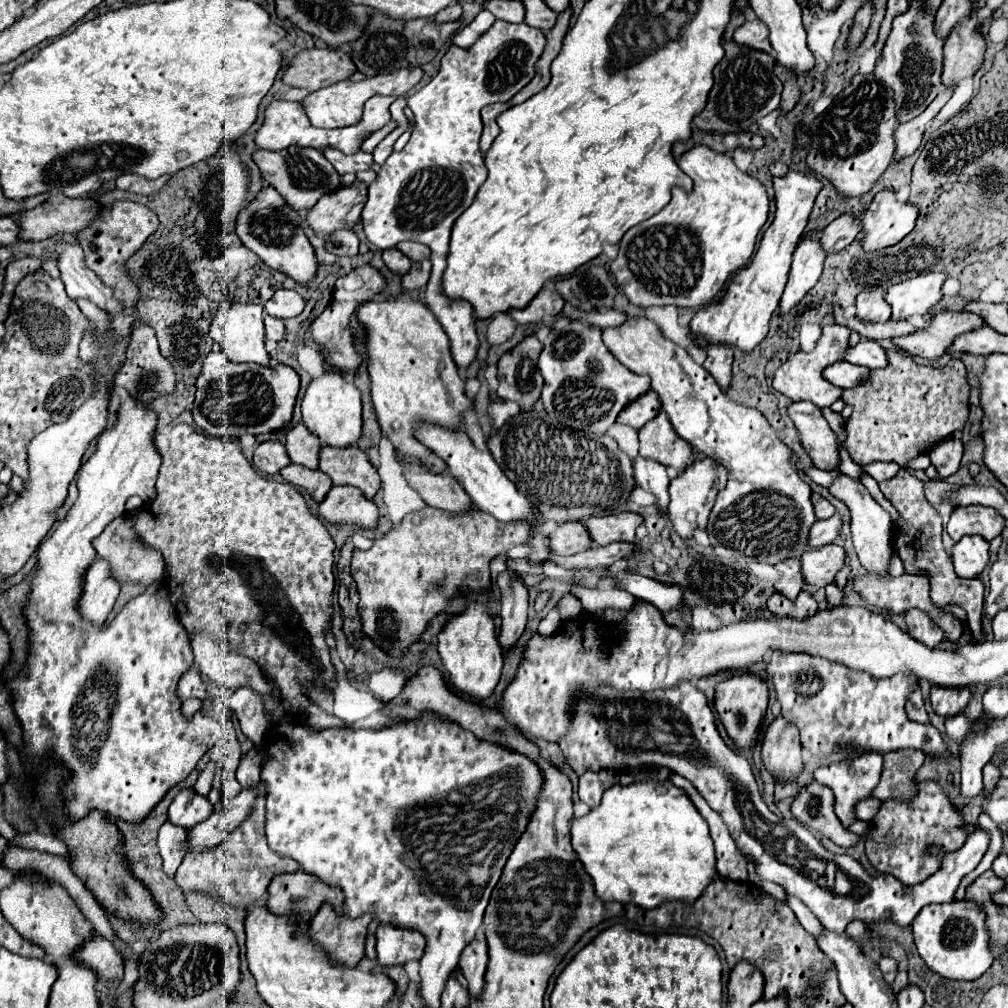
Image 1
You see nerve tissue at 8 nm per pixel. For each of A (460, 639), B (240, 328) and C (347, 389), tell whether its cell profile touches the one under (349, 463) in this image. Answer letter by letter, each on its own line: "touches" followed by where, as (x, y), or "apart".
A: apart
B: apart
C: touches (339, 448)

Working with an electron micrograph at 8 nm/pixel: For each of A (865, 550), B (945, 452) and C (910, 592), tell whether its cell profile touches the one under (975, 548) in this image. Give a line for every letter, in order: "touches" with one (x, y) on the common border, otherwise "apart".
A: apart
B: apart
C: apart

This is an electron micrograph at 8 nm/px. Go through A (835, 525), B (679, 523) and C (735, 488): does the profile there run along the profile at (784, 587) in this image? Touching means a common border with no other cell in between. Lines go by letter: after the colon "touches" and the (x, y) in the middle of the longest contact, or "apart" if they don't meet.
A: apart
B: apart
C: touches (787, 559)

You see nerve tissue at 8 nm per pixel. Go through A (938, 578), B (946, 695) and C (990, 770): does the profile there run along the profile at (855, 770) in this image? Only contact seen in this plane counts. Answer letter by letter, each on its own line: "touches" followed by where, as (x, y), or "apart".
A: apart
B: apart
C: apart

